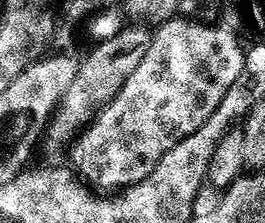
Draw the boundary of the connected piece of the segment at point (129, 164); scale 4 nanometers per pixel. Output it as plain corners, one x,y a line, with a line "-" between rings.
177,17
167,19
166,22
159,24
151,32
152,40
146,49
146,57
142,57
142,61
138,61
138,69
134,69
134,73
130,73
130,77
126,77
126,81
122,85
122,89
118,89
115,97
108,104
96,112
94,118
87,124
87,127
81,132
79,139
75,142
74,155
72,157
71,166
85,180
91,184
100,186
102,189
123,189
131,187
132,184
142,181
154,169
154,165
158,165
158,161
170,149
174,149
174,145
178,145
178,141
182,141
186,137
190,137
190,133
194,133
200,128
206,119
210,117
210,113
214,113
214,109
218,109
218,101
222,101
222,97
226,97
226,89
230,89
230,85
234,85
241,78
244,69
244,53
245,48
240,47
240,43
227,31
224,27
211,27
208,23
195,23
197,20
192,17

